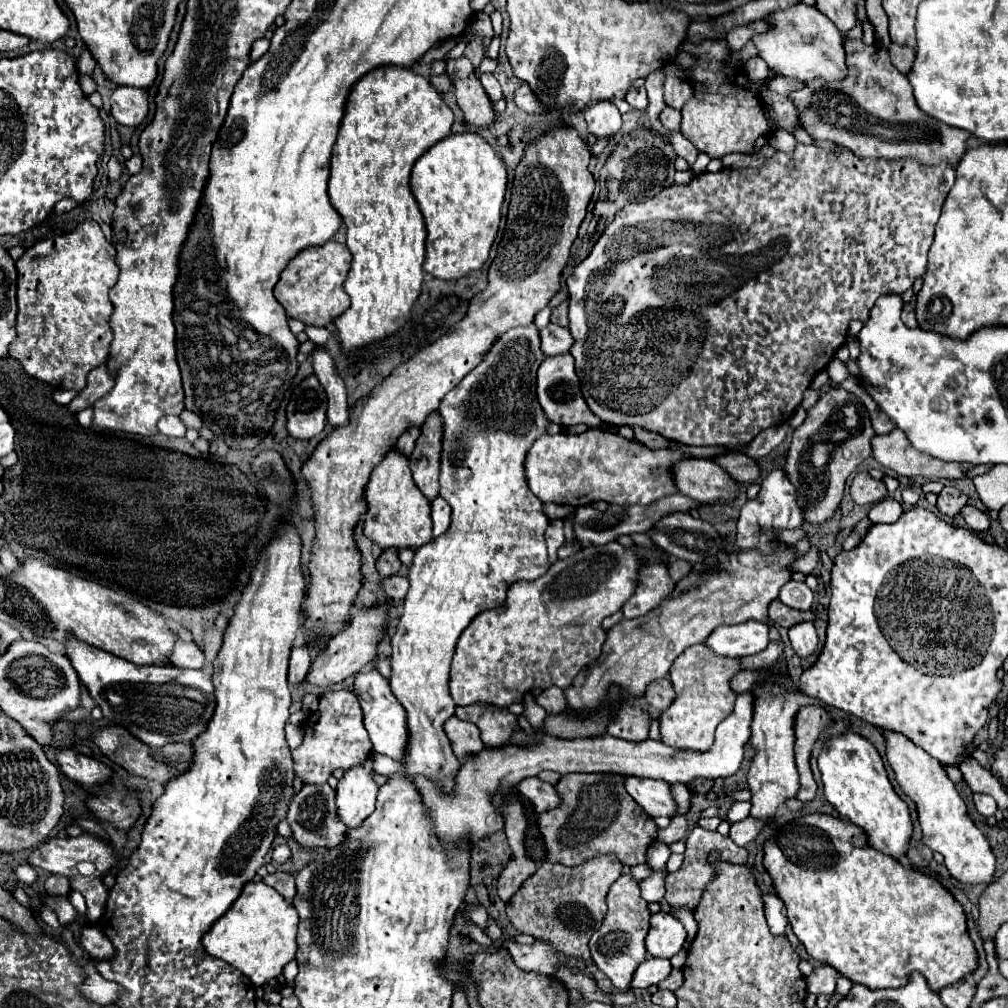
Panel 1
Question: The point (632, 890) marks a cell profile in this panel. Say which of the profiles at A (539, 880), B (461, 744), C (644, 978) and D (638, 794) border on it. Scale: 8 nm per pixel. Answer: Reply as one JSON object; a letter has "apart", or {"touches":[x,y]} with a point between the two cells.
{"A":{"touches":[602,918]},"B":"apart","C":{"touches":[635,969]},"D":"apart"}

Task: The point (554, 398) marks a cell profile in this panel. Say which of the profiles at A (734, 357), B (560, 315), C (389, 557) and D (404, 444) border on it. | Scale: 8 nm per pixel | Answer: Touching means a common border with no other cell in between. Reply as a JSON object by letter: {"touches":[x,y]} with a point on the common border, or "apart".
{"A":{"touches":[581,391]},"B":"apart","C":"apart","D":"apart"}

